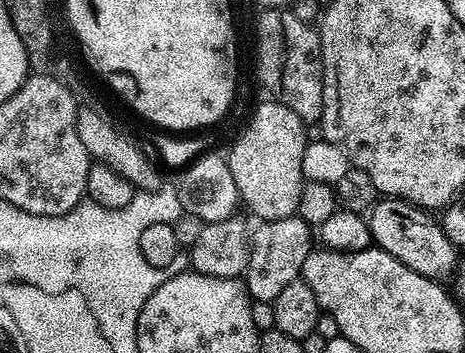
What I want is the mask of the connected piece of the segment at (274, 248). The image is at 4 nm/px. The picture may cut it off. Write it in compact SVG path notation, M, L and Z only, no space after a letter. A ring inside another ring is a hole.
M302 215L262 221L255 229L253 226L250 233L250 258L244 274L244 284L251 298L255 301L274 302L276 295L280 295L280 291L284 291L288 283L299 280L304 259L308 259L315 241L312 225L310 229Z

